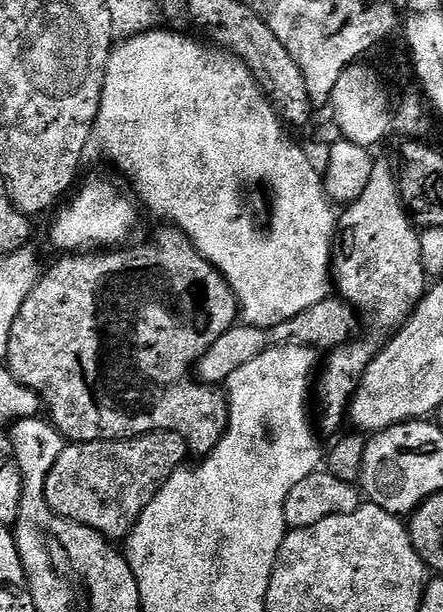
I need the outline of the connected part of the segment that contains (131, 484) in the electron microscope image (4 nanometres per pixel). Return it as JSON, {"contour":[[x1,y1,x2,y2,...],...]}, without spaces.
{"contour":[[144,433,141,437,129,437,126,441,74,441,66,444,47,475,45,504,58,517,93,529,106,539,124,539,147,503,151,503,154,495,161,490,161,485,176,469,182,468,184,457,187,457,187,446,178,433]]}

